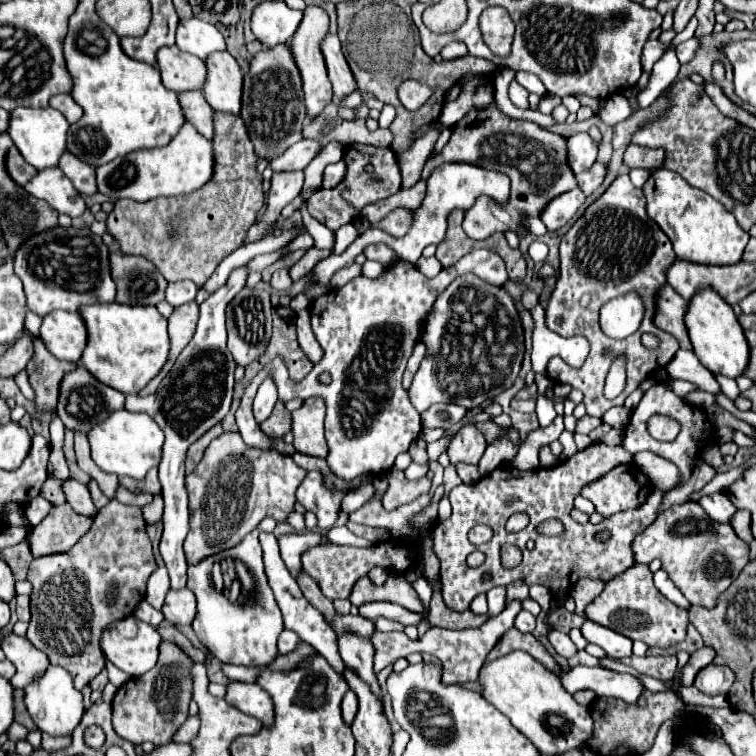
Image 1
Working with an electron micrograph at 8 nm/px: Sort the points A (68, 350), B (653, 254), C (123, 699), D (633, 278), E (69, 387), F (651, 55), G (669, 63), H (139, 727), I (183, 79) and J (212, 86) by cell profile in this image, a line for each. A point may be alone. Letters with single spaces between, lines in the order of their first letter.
A
B D
C H
E
F
G
I
J

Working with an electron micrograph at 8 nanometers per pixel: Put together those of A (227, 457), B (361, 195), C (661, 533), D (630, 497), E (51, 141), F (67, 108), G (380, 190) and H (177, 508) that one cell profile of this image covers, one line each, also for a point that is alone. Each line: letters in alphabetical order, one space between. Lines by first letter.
A
B G
C
D
E
F
H

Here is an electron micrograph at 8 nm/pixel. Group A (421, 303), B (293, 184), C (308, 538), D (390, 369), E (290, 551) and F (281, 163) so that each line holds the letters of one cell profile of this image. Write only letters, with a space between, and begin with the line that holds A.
A D
B
C E
F

